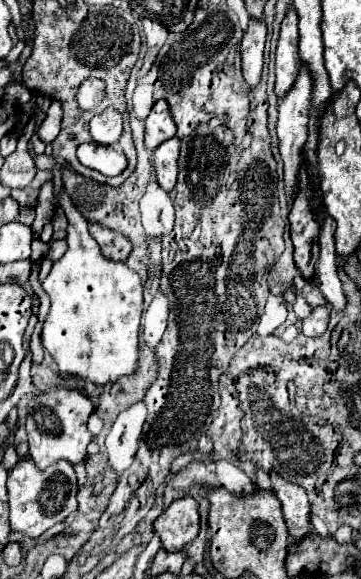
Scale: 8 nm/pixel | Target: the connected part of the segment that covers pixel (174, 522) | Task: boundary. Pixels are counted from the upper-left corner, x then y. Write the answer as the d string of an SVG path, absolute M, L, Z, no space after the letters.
M183 497L173 501L155 519L153 529L165 551L181 551L199 533L199 507L195 499Z

